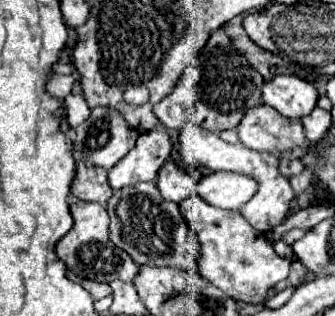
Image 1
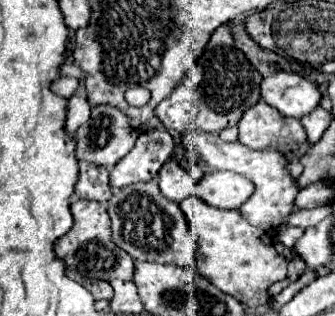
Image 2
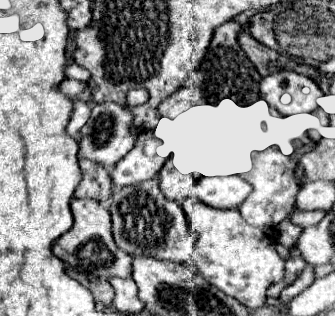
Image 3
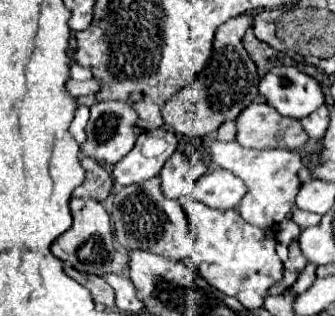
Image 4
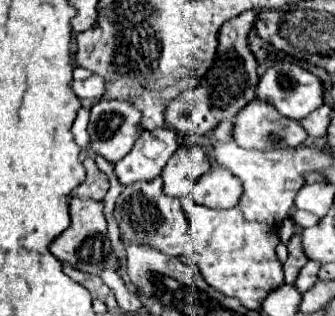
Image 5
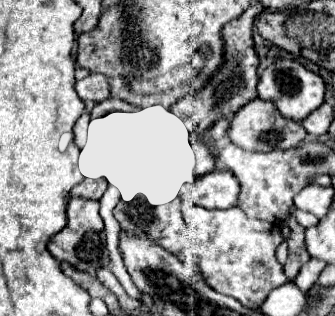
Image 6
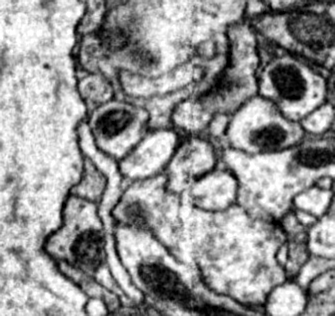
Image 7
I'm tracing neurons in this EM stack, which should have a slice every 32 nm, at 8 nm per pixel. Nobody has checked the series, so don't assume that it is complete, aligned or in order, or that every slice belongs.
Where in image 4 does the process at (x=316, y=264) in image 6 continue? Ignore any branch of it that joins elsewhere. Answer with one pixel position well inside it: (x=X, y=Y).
(x=307, y=278)

